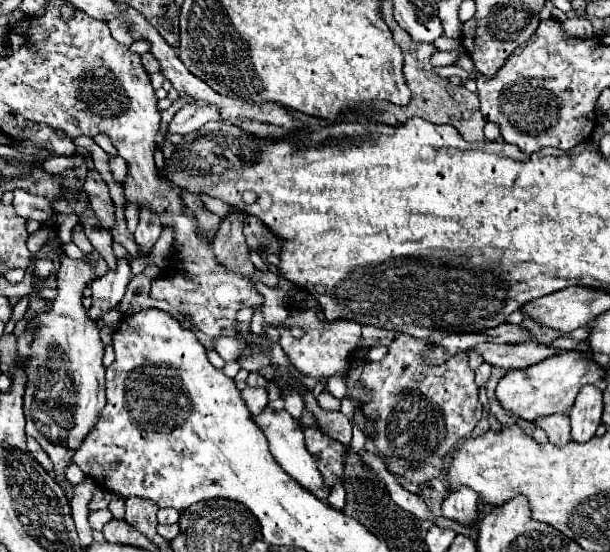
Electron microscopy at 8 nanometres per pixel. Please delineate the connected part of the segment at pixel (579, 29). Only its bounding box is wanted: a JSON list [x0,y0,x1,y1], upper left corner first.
[562,16,594,36]

